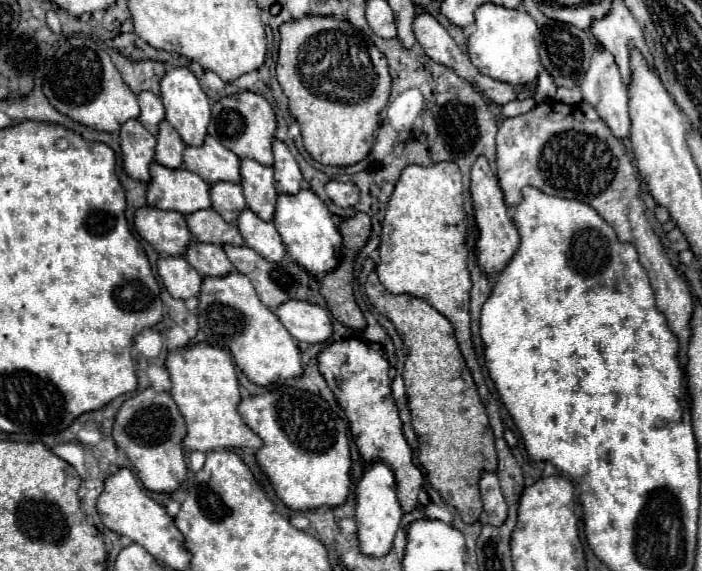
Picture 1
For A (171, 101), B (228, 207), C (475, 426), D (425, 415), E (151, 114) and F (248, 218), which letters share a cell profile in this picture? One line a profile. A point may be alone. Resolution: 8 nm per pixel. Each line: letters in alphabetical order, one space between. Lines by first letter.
A
B
C D
E
F

